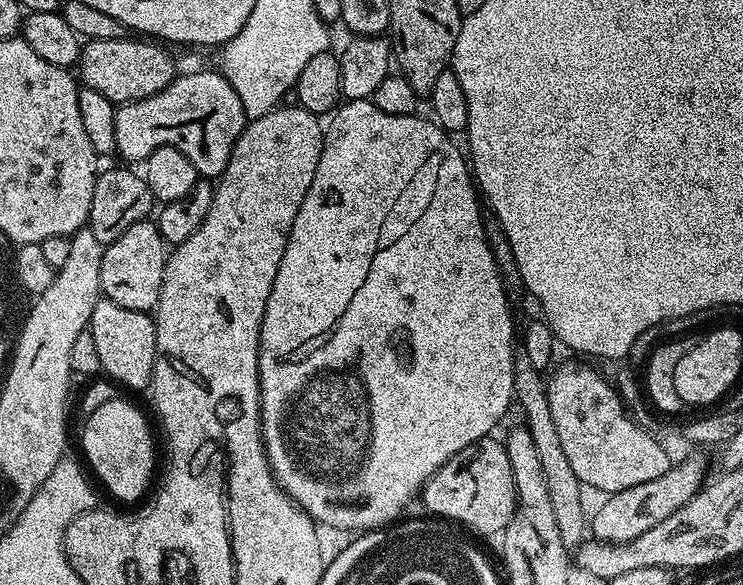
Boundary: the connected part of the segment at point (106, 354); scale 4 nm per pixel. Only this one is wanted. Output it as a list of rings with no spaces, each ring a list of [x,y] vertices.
[[[102,298],[94,306],[90,331],[98,349],[98,362],[107,379],[128,388],[147,389],[151,385],[156,365],[156,321],[149,313],[126,310],[126,306]]]

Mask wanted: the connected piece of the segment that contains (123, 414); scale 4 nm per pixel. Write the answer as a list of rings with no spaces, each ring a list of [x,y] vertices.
[[[117,398],[106,402],[106,406],[98,406],[83,422],[80,444],[84,447],[83,459],[87,467],[96,468],[97,474],[104,476],[110,495],[120,500],[138,499],[147,490],[152,480],[152,467],[156,464],[156,448],[152,445],[147,418],[130,401]]]

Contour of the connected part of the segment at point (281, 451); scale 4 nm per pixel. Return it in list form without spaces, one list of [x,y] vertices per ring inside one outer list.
[[[350,100],[350,101],[347,101],[347,102],[344,102],[344,103],[341,103],[341,104],[340,104],[340,105],[339,105],[339,107],[337,107],[337,108],[336,108],[336,109],[335,109],[335,112],[334,112],[334,115],[333,115],[333,116],[332,116],[332,117],[331,117],[331,119],[332,119],[332,118],[333,118],[333,120],[332,120],[332,125],[331,125],[331,124],[330,124],[330,123],[329,123],[329,124],[328,124],[328,125],[327,125],[327,128],[326,128],[326,131],[325,131],[325,134],[324,134],[324,145],[323,145],[323,146],[322,146],[322,154],[321,154],[321,155],[320,155],[320,157],[319,157],[319,158],[318,158],[318,170],[314,170],[314,182],[310,182],[310,190],[306,190],[306,198],[302,198],[302,206],[301,206],[301,207],[300,207],[300,209],[299,209],[299,210],[298,210],[298,218],[294,218],[294,226],[293,226],[293,227],[292,227],[292,229],[291,229],[291,230],[290,230],[290,234],[289,234],[289,235],[288,235],[288,241],[287,241],[287,242],[286,242],[286,250],[285,250],[285,251],[284,251],[284,253],[283,253],[283,254],[282,254],[282,262],[278,262],[278,274],[274,274],[274,286],[270,286],[270,298],[269,298],[269,299],[268,299],[268,301],[267,301],[267,302],[266,302],[266,314],[265,314],[265,315],[264,315],[264,318],[263,318],[263,320],[262,320],[262,330],[261,330],[261,331],[260,331],[260,351],[259,351],[259,353],[258,353],[258,359],[259,359],[259,362],[260,362],[260,432],[261,432],[261,434],[263,434],[263,436],[264,436],[264,453],[266,453],[266,455],[267,455],[267,456],[268,456],[268,464],[269,464],[269,465],[270,465],[270,466],[271,466],[271,467],[272,467],[272,473],[273,473],[273,474],[275,474],[275,476],[276,476],[276,480],[277,480],[277,482],[278,482],[278,483],[280,483],[280,489],[281,489],[281,490],[282,490],[282,491],[284,491],[284,493],[285,493],[285,494],[286,494],[286,495],[288,495],[288,496],[289,496],[289,497],[290,497],[290,498],[291,498],[291,499],[292,499],[292,500],[293,500],[293,501],[294,501],[294,502],[295,502],[295,503],[296,503],[296,505],[298,505],[298,507],[300,507],[300,509],[301,509],[301,510],[303,510],[303,512],[304,512],[304,513],[306,513],[306,514],[307,514],[307,515],[308,515],[308,516],[309,516],[309,518],[310,518],[310,519],[311,519],[311,520],[314,520],[314,521],[316,521],[316,523],[317,523],[317,525],[320,525],[320,526],[324,526],[324,524],[333,524],[333,526],[334,526],[334,527],[336,527],[336,528],[358,528],[358,529],[356,529],[356,530],[371,530],[371,529],[381,529],[381,528],[383,528],[383,527],[385,527],[385,526],[387,526],[387,525],[391,525],[391,524],[392,524],[392,523],[393,523],[393,522],[396,522],[396,521],[399,521],[399,520],[400,520],[400,519],[401,519],[401,517],[403,517],[403,516],[404,516],[404,515],[405,515],[405,513],[404,513],[404,514],[403,514],[403,512],[404,512],[404,507],[406,507],[406,506],[407,506],[407,504],[408,504],[408,503],[410,503],[410,502],[411,502],[411,500],[412,500],[412,499],[414,499],[414,498],[415,498],[415,496],[416,496],[416,499],[417,499],[417,497],[419,497],[419,496],[420,496],[420,495],[421,495],[421,492],[422,492],[422,489],[423,489],[423,487],[424,487],[424,483],[425,483],[425,482],[427,482],[427,480],[428,480],[428,479],[429,479],[429,478],[431,478],[431,476],[433,476],[433,474],[435,474],[435,472],[437,472],[437,471],[438,471],[438,469],[439,469],[439,468],[441,468],[441,467],[442,467],[442,466],[443,466],[443,465],[444,465],[444,464],[445,464],[445,462],[447,462],[447,461],[448,461],[448,460],[449,460],[449,459],[450,459],[450,458],[454,458],[454,454],[458,454],[458,453],[459,453],[459,452],[461,452],[461,451],[462,451],[462,450],[466,450],[466,446],[470,446],[470,445],[471,445],[471,444],[473,444],[473,443],[474,443],[474,442],[478,442],[478,441],[479,441],[479,440],[481,440],[481,439],[482,439],[482,437],[483,437],[483,436],[487,436],[487,435],[489,435],[489,434],[492,434],[492,433],[495,433],[495,431],[494,431],[494,430],[495,430],[495,428],[496,428],[496,423],[498,423],[498,422],[499,422],[499,420],[500,420],[500,419],[502,419],[502,418],[503,418],[503,416],[504,416],[504,415],[506,415],[506,414],[507,414],[507,412],[508,412],[508,407],[510,407],[510,406],[511,406],[511,407],[513,407],[513,404],[514,404],[514,350],[515,350],[515,349],[516,349],[516,344],[515,344],[515,343],[514,343],[514,341],[515,341],[515,340],[516,340],[516,339],[517,339],[517,336],[518,336],[518,328],[517,328],[517,332],[516,332],[516,328],[515,328],[515,326],[514,326],[514,325],[512,325],[512,308],[511,308],[511,306],[510,306],[510,305],[508,305],[508,303],[510,303],[510,297],[509,297],[509,294],[508,294],[508,292],[507,292],[507,291],[506,291],[506,289],[505,289],[505,288],[504,288],[504,283],[503,283],[503,282],[502,282],[502,278],[501,278],[501,277],[500,277],[500,271],[499,271],[499,270],[498,270],[498,266],[497,266],[497,265],[496,265],[496,259],[495,259],[495,258],[494,258],[494,254],[493,254],[493,253],[492,253],[492,251],[491,251],[491,250],[490,250],[490,246],[489,246],[489,245],[488,245],[488,239],[487,239],[487,238],[486,238],[486,234],[485,234],[485,233],[484,233],[484,221],[485,221],[485,217],[484,217],[484,216],[483,216],[483,215],[481,215],[481,216],[480,216],[480,204],[481,204],[481,208],[482,208],[482,200],[481,200],[481,197],[480,197],[480,196],[479,196],[479,195],[478,195],[478,189],[477,189],[477,187],[476,187],[476,185],[475,185],[475,183],[474,183],[474,177],[473,177],[473,175],[472,175],[472,173],[471,173],[471,171],[470,171],[470,164],[469,164],[469,161],[468,161],[468,160],[467,160],[467,159],[466,159],[466,156],[465,156],[465,153],[464,153],[464,152],[463,152],[463,151],[461,151],[461,152],[462,152],[462,153],[460,153],[460,152],[459,152],[459,150],[458,150],[458,149],[456,149],[456,148],[455,148],[455,146],[454,146],[454,145],[452,145],[452,140],[453,140],[453,137],[452,137],[452,136],[451,136],[451,135],[449,135],[449,133],[447,133],[447,132],[445,132],[445,131],[444,131],[444,129],[443,129],[443,128],[441,128],[441,127],[440,127],[440,125],[439,125],[439,124],[437,124],[437,123],[435,123],[435,122],[433,122],[433,121],[432,121],[432,120],[431,120],[431,119],[428,119],[428,120],[429,120],[429,121],[428,121],[428,120],[423,120],[423,118],[422,118],[422,116],[423,116],[423,115],[420,115],[420,114],[417,114],[417,115],[415,115],[415,116],[399,116],[399,115],[398,115],[398,114],[385,114],[385,113],[384,113],[384,111],[383,111],[383,110],[378,110],[378,106],[374,106],[374,105],[373,105],[373,104],[372,104],[372,102],[371,102],[371,100]]]

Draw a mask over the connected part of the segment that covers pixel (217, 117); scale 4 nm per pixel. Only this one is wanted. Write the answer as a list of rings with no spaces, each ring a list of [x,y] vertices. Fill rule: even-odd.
[[[219,71],[188,72],[177,75],[166,90],[150,98],[119,105],[114,118],[116,152],[121,161],[143,162],[154,150],[174,146],[194,162],[204,178],[219,178],[230,162],[230,154],[242,134],[246,117],[234,86]]]

